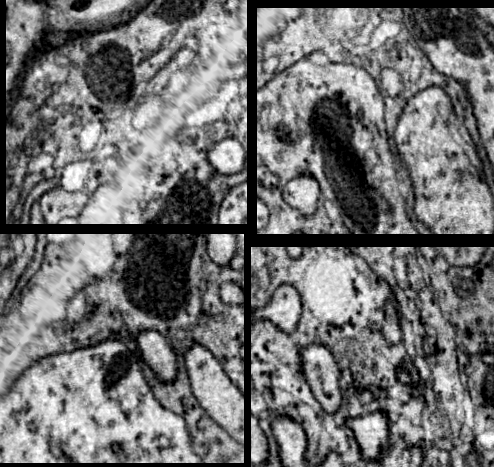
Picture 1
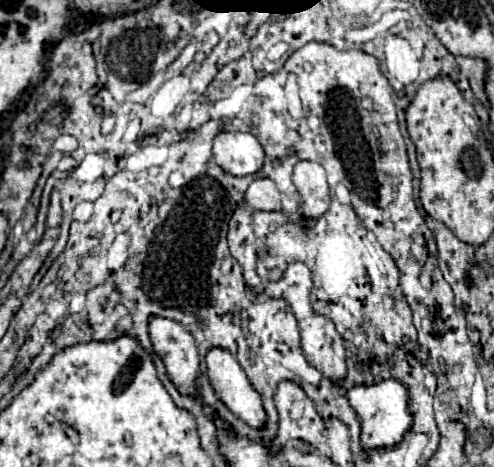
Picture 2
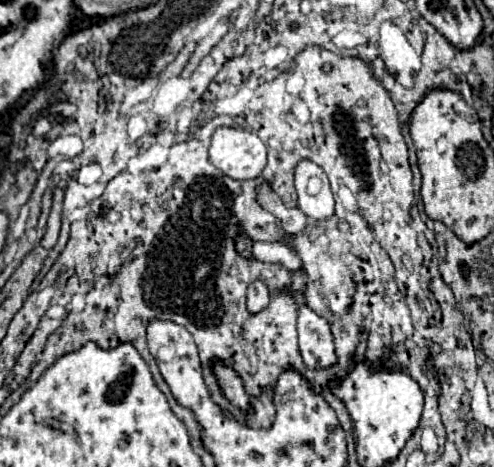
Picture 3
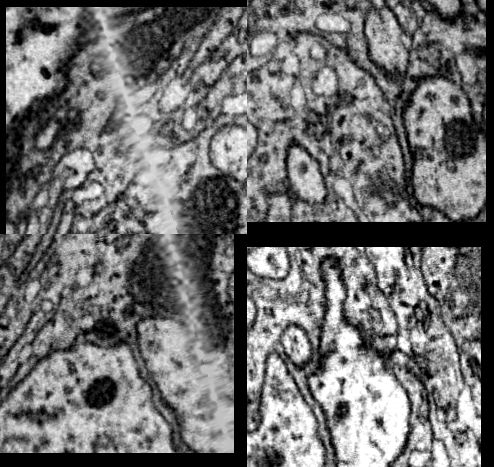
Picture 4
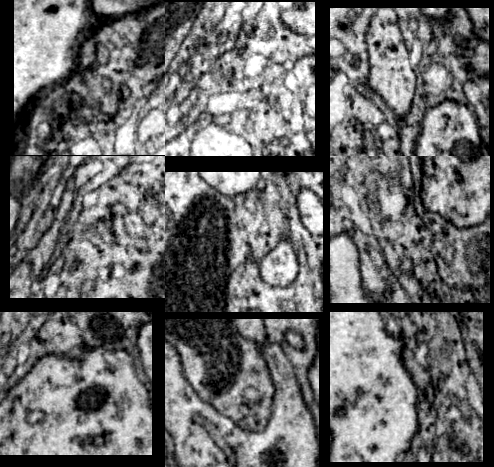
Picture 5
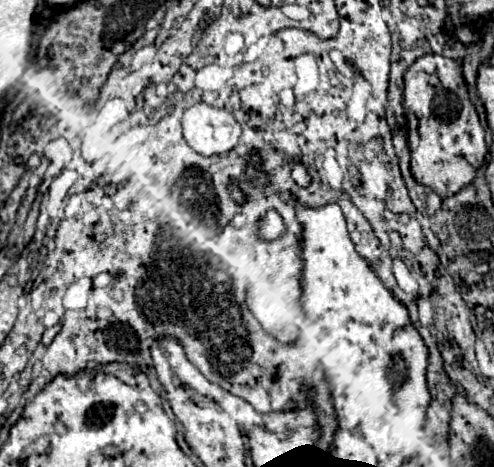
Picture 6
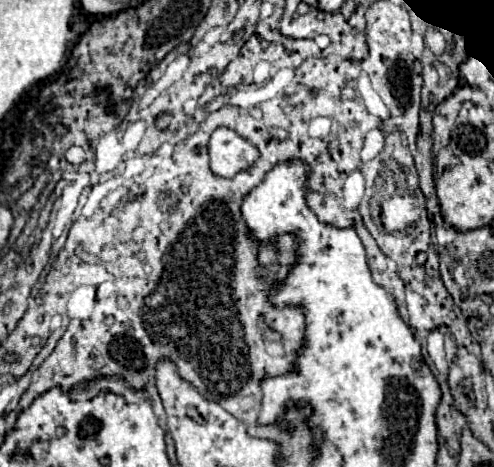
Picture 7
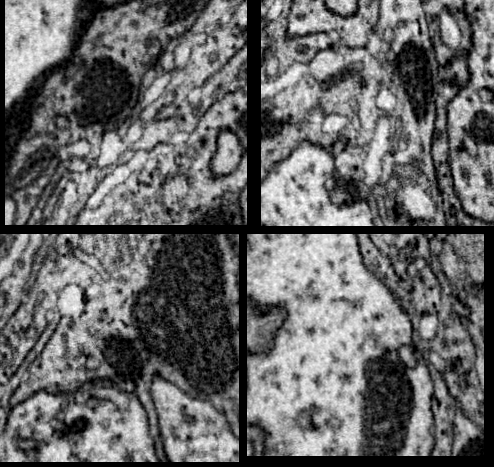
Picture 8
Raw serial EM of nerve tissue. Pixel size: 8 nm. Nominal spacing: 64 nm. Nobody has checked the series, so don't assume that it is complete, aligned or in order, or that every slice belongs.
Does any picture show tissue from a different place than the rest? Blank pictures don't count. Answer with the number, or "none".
none

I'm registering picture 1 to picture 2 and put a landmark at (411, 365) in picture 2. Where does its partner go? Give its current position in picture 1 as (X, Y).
(401, 388)

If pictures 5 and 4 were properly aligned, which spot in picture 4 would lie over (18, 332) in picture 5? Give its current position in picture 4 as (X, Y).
(20, 336)

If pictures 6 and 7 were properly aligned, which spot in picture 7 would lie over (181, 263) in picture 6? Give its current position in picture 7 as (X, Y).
(188, 275)

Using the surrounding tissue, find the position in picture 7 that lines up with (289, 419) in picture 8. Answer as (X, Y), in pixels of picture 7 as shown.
(299, 430)

